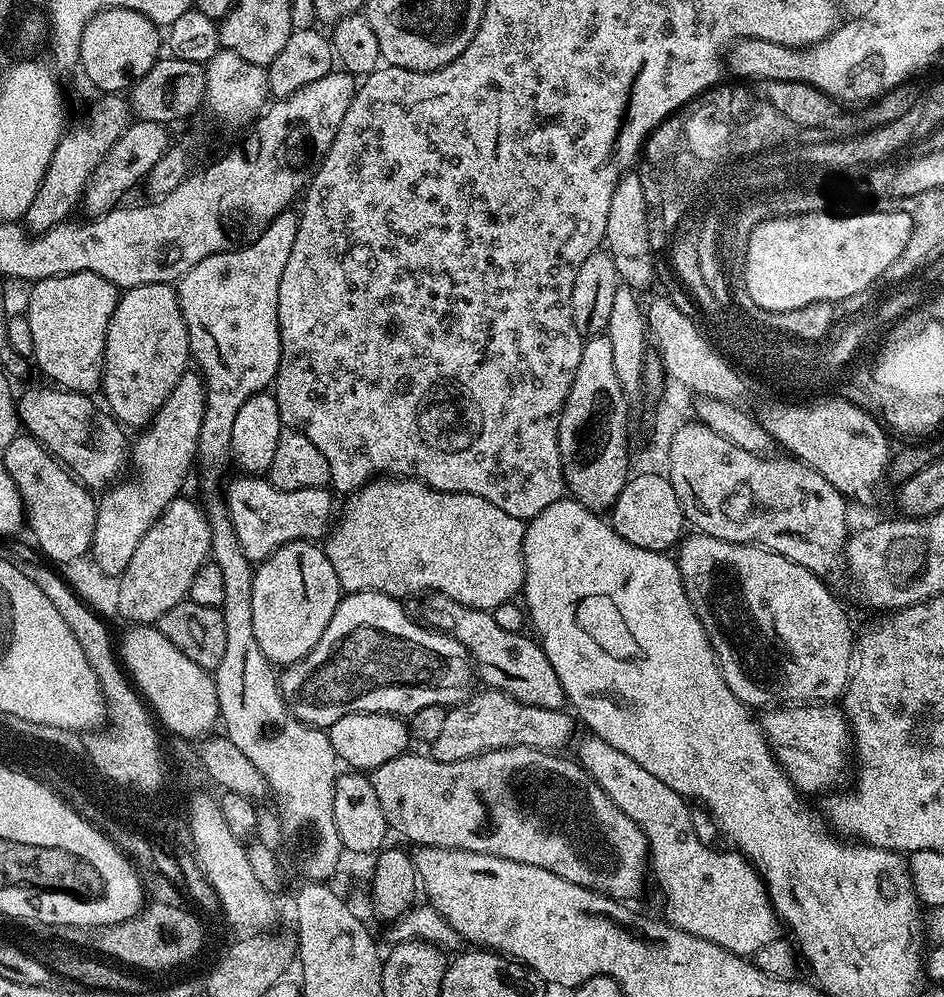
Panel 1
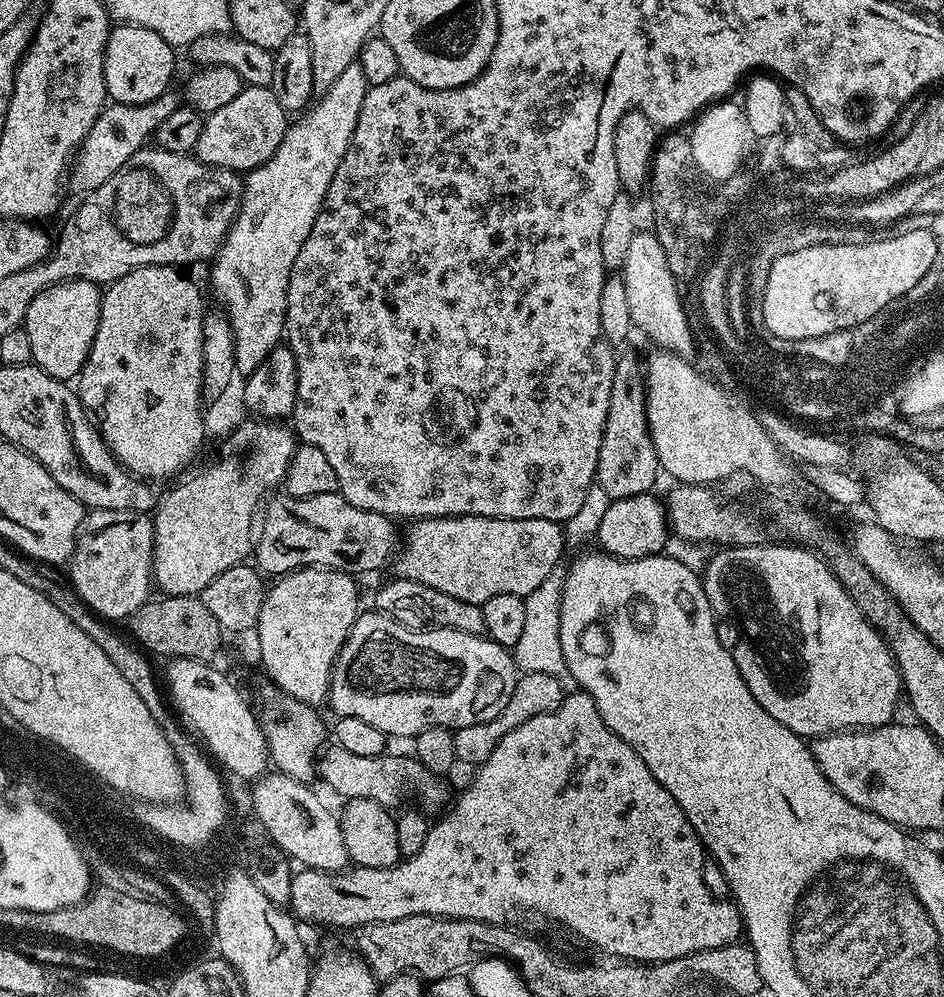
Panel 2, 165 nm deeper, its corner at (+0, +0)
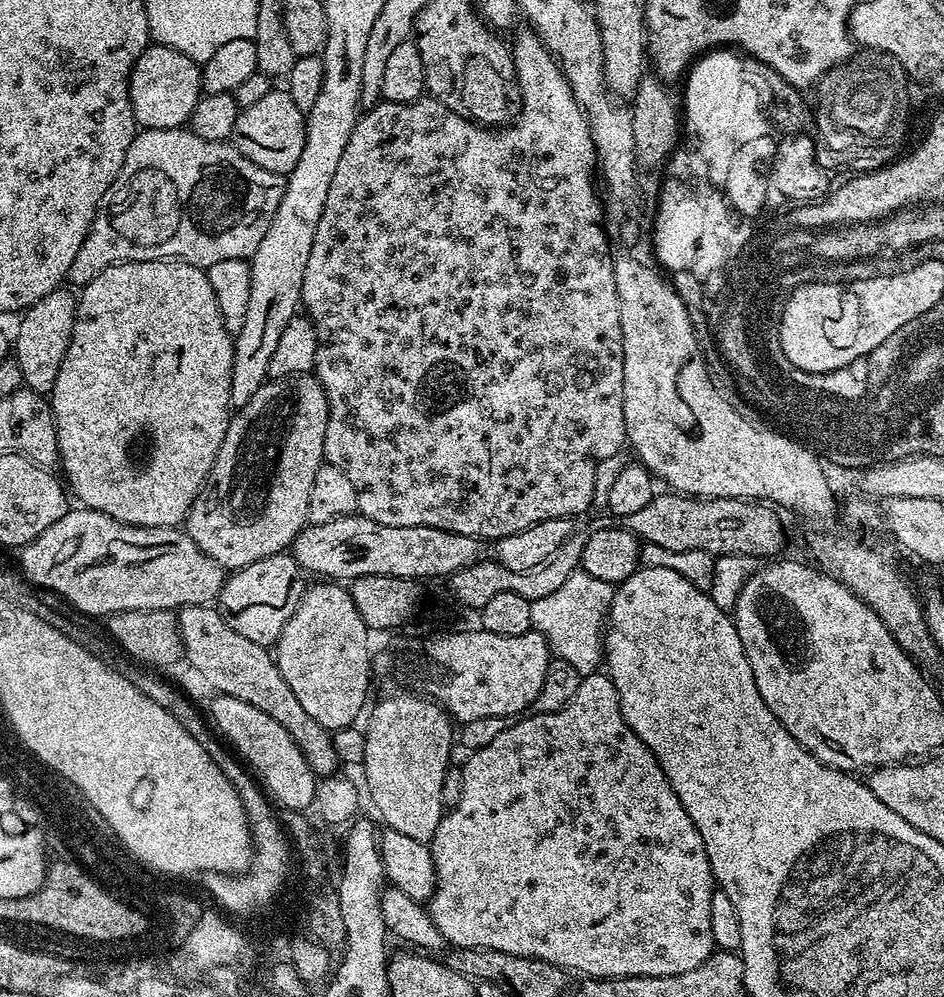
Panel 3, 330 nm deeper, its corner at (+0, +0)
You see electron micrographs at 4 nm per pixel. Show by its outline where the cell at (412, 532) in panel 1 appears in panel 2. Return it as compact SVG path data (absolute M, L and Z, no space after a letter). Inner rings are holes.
M435 516L425 520L413 520L407 525L407 528L408 537L405 540L403 537L402 547L399 549L398 555L394 560L394 568L396 564L395 575L401 580L417 580L434 590L442 590L454 598L462 598L462 602L478 605L484 604L486 598L494 598L494 594L529 596L531 592L538 590L538 586L542 586L542 582L546 582L546 578L550 573L557 571L559 564L556 563L559 562L564 548L566 549L563 527L557 521L547 520L546 518L514 518L513 520L507 520L506 518L486 518L485 516Z

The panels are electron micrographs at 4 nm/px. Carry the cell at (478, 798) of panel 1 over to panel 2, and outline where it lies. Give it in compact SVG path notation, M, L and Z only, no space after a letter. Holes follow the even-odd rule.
M332 742L323 749L319 757L318 776L321 781L324 779L338 795L344 796L345 801L370 798L389 810L395 809L395 804L403 796L416 795L424 804L442 803L445 781L433 774L425 764L421 764L411 755L408 756L385 754L366 758L362 754L353 754L351 750L345 750L340 744Z

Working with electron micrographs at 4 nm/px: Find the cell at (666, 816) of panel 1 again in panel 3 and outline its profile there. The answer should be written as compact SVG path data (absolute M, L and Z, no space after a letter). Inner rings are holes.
M597 670L581 679L578 690L574 690L574 698L570 698L570 702L562 710L557 712L537 712L525 715L520 719L509 723L508 728L502 730L502 734L498 734L498 738L494 738L494 742L490 742L490 746L482 746L475 749L469 755L472 757L465 764L462 764L464 774L462 778L462 798L458 798L458 806L445 811L444 817L438 822L438 830L434 830L432 835L430 847L434 858L434 870L436 871L436 889L432 892L431 900L427 901L426 909L429 918L433 920L434 926L441 931L445 941L452 948L485 948L486 950L498 950L502 954L512 954L522 958L534 958L542 962L550 962L554 966L563 968L565 972L579 974L581 977L593 980L662 978L663 976L673 976L674 974L686 974L686 970L694 970L698 966L702 966L711 958L716 948L714 934L710 934L710 898L714 891L710 858L706 854L706 846L702 842L702 834L698 834L698 826L694 826L694 822L690 822L690 814L686 814L678 794L674 794L674 790L670 786L662 766L656 761L651 750L642 742L642 738L638 738L638 734L634 734L634 730L630 730L630 726L625 722L624 715L620 712L618 690L614 686L614 682L603 671Z

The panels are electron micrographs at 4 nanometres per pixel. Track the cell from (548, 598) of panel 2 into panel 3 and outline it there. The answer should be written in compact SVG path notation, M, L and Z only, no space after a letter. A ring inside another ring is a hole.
M577 570L546 598L532 601L530 622L533 629L542 634L548 644L549 653L562 662L570 662L581 678L597 671L604 659L602 629L606 624L606 613L616 588L610 582L602 582L582 570Z

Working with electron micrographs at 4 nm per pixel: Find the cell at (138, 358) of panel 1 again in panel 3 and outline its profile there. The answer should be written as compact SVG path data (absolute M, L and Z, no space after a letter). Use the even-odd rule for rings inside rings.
M147 260L146 262L126 262L115 264L98 278L79 289L76 301L76 321L66 350L58 378L50 393L52 417L56 423L56 450L58 464L64 467L63 479L85 508L93 508L123 524L133 524L139 528L175 528L183 525L194 498L206 482L222 440L226 438L228 421L234 409L230 398L230 378L234 366L234 336L224 329L224 319L218 310L218 298L208 281L205 269L187 264L181 260Z

